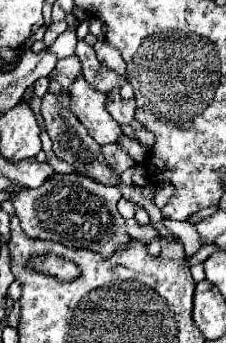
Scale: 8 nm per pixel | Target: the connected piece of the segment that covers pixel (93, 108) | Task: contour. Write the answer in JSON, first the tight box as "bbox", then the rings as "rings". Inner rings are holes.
{"bbox":[69,77,123,145],"rings":[[[81,77],[69,89],[73,95],[71,111],[81,119],[81,123],[89,129],[93,139],[99,145],[117,143],[123,137],[121,125],[107,111],[107,95],[89,87],[89,83]]]}

